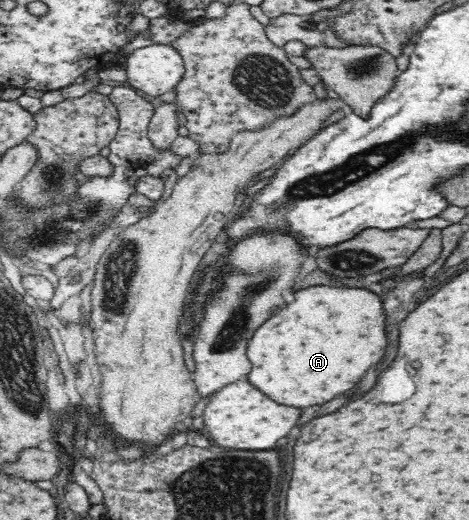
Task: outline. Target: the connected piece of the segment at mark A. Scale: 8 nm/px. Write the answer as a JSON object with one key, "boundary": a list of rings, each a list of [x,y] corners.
{"boundary":[[[349,286],[307,287],[255,331],[247,347],[253,363],[247,380],[281,405],[321,405],[353,389],[367,369],[381,361],[385,347],[385,311],[373,291]]]}

